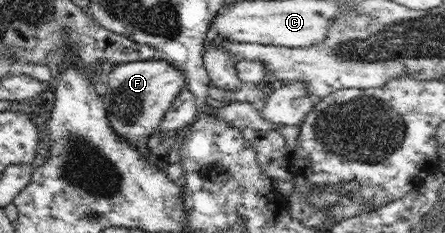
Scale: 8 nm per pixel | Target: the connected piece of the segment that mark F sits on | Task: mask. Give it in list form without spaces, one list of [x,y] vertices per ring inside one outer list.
[[[158,57],[116,64],[107,75],[108,91],[101,95],[101,100],[106,106],[109,122],[120,137],[134,146],[144,143],[152,136],[176,96],[186,89],[184,72]]]

